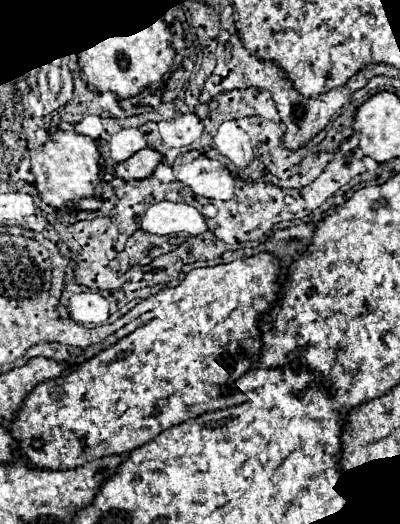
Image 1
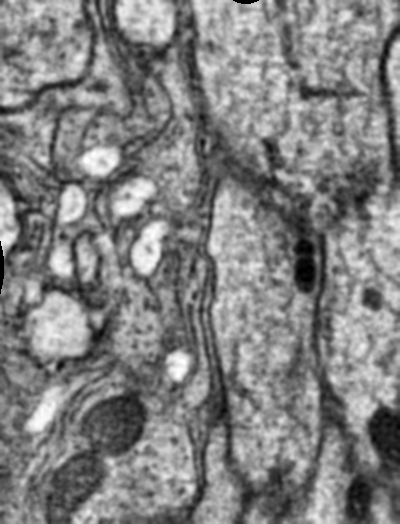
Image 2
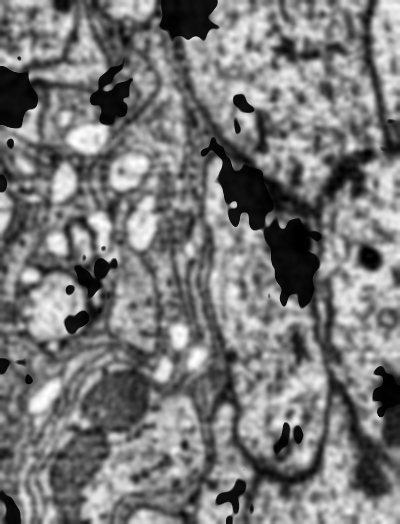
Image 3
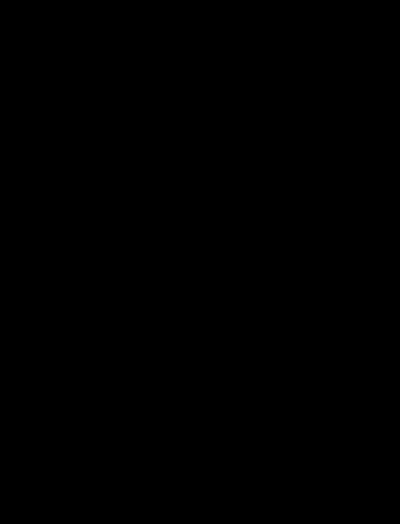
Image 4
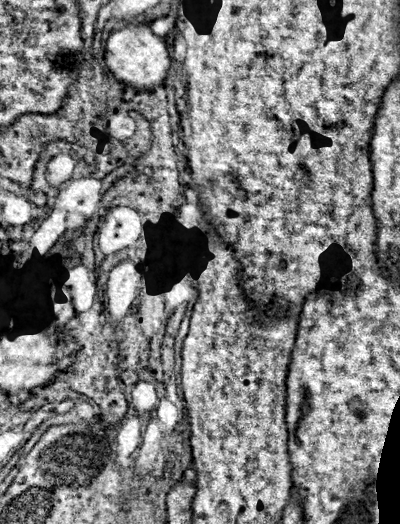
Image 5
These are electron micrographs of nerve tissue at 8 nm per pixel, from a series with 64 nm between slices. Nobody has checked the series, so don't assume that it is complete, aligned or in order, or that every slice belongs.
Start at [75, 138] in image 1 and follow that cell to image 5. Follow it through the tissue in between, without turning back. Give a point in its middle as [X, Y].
[24, 359]

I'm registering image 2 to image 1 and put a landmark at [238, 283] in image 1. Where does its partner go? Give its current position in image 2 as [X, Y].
[235, 208]

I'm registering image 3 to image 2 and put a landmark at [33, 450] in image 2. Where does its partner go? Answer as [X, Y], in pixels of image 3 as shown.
[40, 428]

